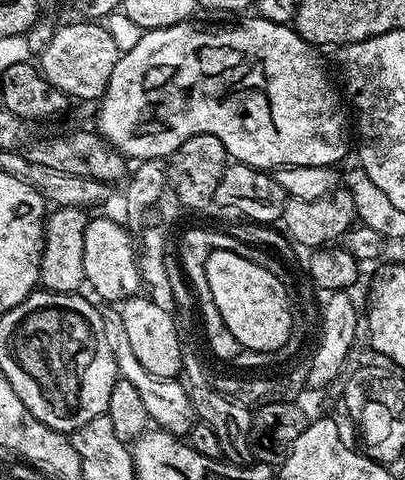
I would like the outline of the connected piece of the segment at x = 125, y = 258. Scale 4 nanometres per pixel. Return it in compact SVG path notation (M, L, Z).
M103 214L89 219L84 237L82 238L82 266L87 287L92 287L93 297L101 296L104 302L123 302L139 293L142 288L140 265L138 263L138 248L132 245L132 236L125 225L111 221Z

